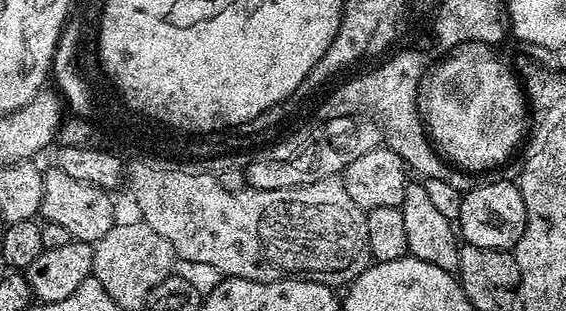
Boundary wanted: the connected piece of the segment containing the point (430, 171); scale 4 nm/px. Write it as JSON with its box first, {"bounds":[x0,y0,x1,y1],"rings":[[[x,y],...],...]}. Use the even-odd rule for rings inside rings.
{"bounds":[323,56,478,191],"rings":[[[410,56],[395,59],[393,63],[385,65],[379,73],[371,73],[361,81],[353,81],[351,85],[343,87],[339,93],[335,93],[327,105],[323,107],[323,115],[341,115],[341,113],[353,113],[353,111],[369,111],[374,113],[380,134],[384,144],[393,149],[406,166],[422,178],[444,180],[458,191],[471,191],[478,183],[455,173],[453,166],[445,159],[435,160],[431,156],[430,148],[423,143],[425,128],[415,119],[414,93],[415,83],[421,70],[418,64],[409,65]]]}

